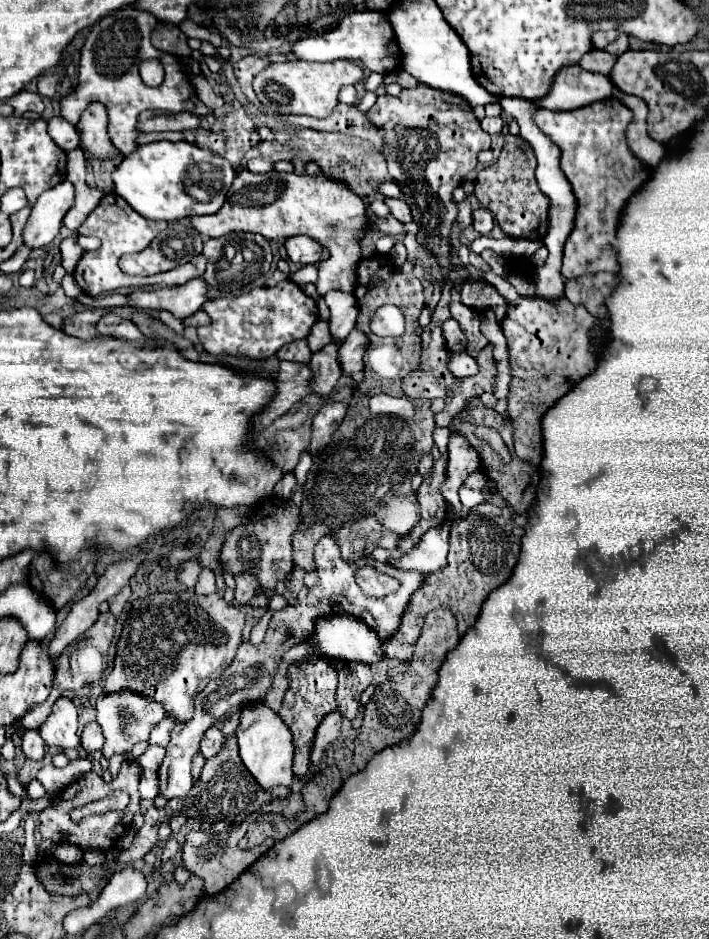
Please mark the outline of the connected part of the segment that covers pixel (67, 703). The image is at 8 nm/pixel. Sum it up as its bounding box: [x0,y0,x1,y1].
[39,696,102,775]

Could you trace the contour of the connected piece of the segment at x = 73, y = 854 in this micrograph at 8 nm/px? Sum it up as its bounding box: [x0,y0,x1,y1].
[51,844,83,864]

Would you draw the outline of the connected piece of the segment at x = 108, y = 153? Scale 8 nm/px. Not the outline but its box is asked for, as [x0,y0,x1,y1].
[77,104,123,162]

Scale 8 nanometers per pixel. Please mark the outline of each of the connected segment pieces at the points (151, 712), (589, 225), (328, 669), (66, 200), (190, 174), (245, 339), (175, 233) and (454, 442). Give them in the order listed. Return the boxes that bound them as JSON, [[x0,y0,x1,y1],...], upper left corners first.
[[97,690,165,758],[535,98,651,280],[277,656,337,778],[25,180,75,248],[183,158,235,214],[197,280,317,358],[119,218,203,276],[441,432,481,520]]

